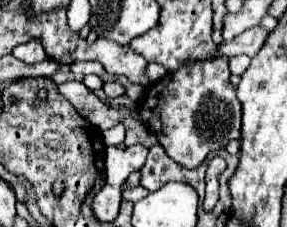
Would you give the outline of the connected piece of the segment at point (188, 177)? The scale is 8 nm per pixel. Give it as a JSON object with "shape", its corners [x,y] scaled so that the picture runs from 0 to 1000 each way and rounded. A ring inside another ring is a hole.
{"shape":[[[537,639],[537,648],[523,648],[516,700],[509,700],[502,736],[488,744],[488,771],[495,771],[488,815],[509,824],[516,841],[544,841],[564,815],[578,815],[585,797],[655,806],[690,841],[697,903],[704,903],[704,877],[711,877],[711,753],[718,753],[711,718],[683,744],[627,736],[620,718],[606,718],[578,692],[578,665],[557,639]]]}

